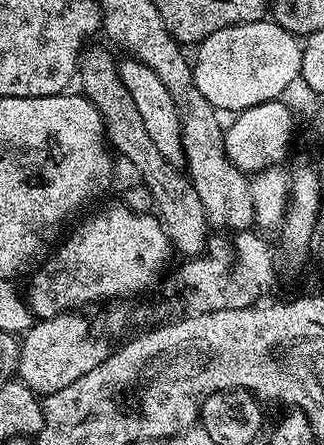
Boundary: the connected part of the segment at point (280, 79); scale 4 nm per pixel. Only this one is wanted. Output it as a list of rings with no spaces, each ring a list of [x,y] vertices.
[[[270,18],[234,24],[209,34],[197,46],[193,71],[197,90],[220,113],[238,114],[246,108],[278,100],[283,91],[299,80],[303,46],[300,37]]]

